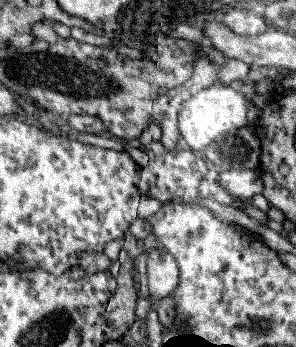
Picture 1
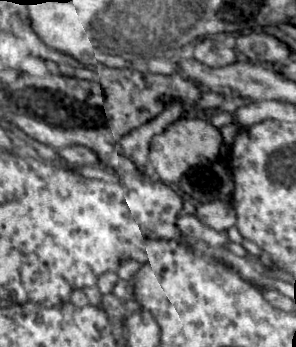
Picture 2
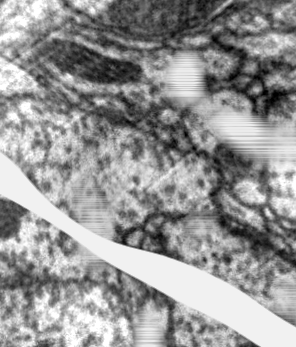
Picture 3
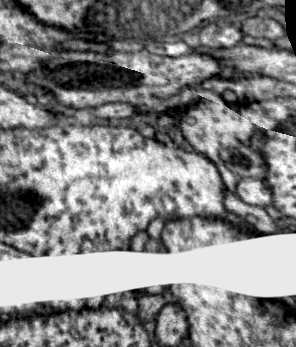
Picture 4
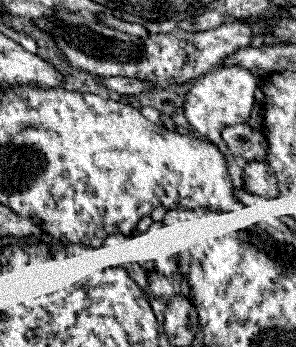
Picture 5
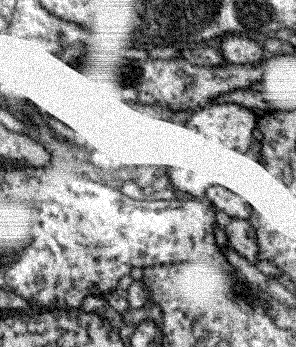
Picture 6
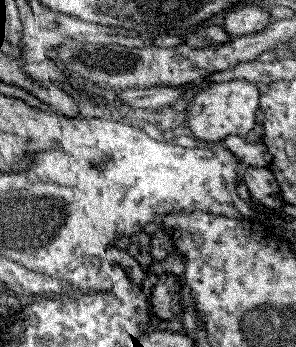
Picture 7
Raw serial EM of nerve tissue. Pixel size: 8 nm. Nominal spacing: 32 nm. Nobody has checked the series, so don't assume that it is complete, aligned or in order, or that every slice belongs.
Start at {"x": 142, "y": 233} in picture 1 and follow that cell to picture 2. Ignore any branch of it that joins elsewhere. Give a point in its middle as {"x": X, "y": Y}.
{"x": 123, "y": 290}

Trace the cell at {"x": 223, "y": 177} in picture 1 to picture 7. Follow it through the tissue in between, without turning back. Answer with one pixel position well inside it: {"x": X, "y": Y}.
{"x": 263, "y": 187}

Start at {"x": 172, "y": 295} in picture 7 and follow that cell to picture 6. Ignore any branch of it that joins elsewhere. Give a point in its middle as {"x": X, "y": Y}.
{"x": 147, "y": 342}

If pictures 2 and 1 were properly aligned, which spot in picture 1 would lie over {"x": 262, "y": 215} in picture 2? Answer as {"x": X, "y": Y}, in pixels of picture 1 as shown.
{"x": 290, "y": 184}

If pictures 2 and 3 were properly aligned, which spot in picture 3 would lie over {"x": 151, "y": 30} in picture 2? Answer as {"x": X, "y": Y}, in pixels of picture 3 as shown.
{"x": 180, "y": 7}

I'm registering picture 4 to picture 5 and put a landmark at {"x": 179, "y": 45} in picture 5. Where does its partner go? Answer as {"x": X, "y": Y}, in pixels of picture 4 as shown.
{"x": 150, "y": 66}

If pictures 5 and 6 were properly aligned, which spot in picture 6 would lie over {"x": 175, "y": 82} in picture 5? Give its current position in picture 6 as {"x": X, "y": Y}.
{"x": 173, "y": 111}

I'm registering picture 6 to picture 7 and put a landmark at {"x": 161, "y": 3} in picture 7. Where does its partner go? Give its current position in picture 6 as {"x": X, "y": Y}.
{"x": 165, "y": 15}

